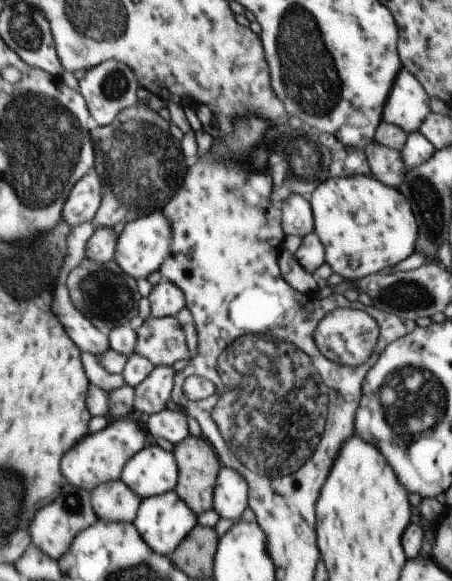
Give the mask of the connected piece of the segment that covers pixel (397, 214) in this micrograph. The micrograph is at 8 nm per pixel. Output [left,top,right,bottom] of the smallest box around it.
[309,174,418,279]

